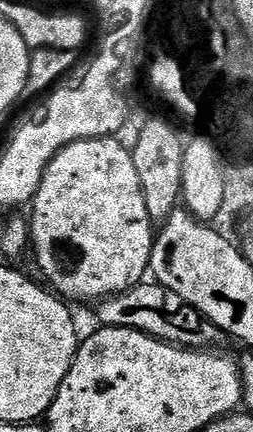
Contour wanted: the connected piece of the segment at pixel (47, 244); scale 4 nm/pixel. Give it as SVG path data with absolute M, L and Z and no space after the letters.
M115 137L86 139L61 149L53 157L30 208L29 243L33 251L35 247L35 263L47 278L46 286L64 300L102 301L120 295L144 282L151 266L153 220L145 209L137 165L133 165L130 150L119 141Z

